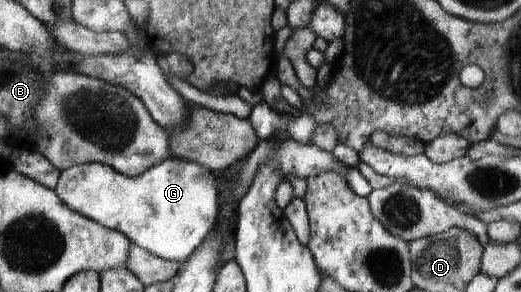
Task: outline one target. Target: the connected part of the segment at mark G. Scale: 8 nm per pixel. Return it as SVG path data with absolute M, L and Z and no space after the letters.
M177 157L150 168L136 178L126 177L104 164L74 165L60 171L54 192L74 212L124 233L133 244L152 256L179 265L205 243L220 214L220 197L212 170Z

